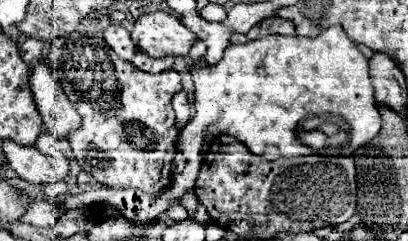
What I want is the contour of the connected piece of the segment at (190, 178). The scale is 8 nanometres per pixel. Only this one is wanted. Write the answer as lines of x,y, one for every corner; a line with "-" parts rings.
329,26
327,30
323,30
317,38
309,38
309,36
265,36
263,40
253,40
253,42
245,42
245,44
229,44
227,48
225,48
225,54
223,54
223,58
221,58
221,62
217,62
217,64
195,64
195,66
191,66
191,76
193,76
193,84
195,84
195,116
181,128
181,134
179,134
179,152
183,152
183,156
187,158
187,164
185,166
185,170
183,172
179,172
173,175
173,179
171,182
171,186
167,186
167,188
163,188
161,190
161,194
159,196
147,196
147,194
141,192
137,189
123,189
123,190
107,190
105,188
100,188
98,190
91,190
88,192
84,192
82,194
78,194
75,196
68,196
65,201
60,206
60,210
65,213
68,210
79,209
86,206
89,206
93,203
99,202
108,202
114,206
116,206
122,214
138,224
145,224
151,220
151,218
157,218
161,212
165,212
175,200
179,200
189,188
193,188
193,184
195,184
199,170
202,164
202,156
199,156
199,152
201,152
201,142
203,142
203,138
205,136
219,136
219,134
229,134
229,136
233,136
233,138
237,138
239,142
243,142
245,146
247,146
247,150
251,150
255,156
261,156
263,160
277,160
277,158
285,158
285,156
303,156
303,154
309,154
311,150
309,150
309,146
305,146
301,140
299,140
299,136
297,136
297,124
301,122
301,120
305,120
305,118
309,118
309,116
317,116
317,114
337,114
337,116
341,116
341,118
345,118
347,122
349,122
350,126
350,147
352,150
355,148
359,148
359,146
363,146
363,144
367,144
371,138
375,138
377,136
377,132
379,132
379,128
381,128
381,118
379,118
379,110
377,110
377,102
375,102
375,96
373,96
373,86
371,86
371,80
369,80
369,64
367,64
367,58
357,50
357,46
349,40
349,36
345,34
345,30
341,28
341,26

